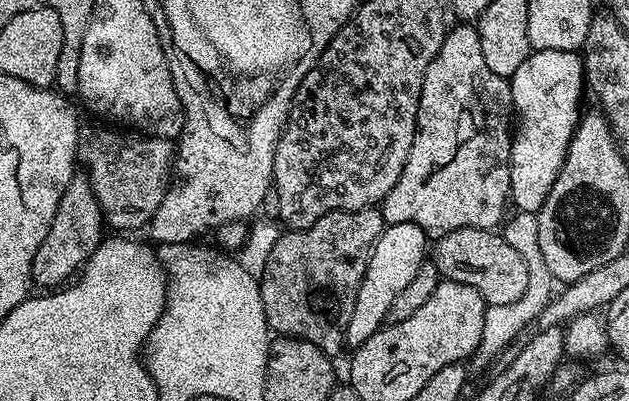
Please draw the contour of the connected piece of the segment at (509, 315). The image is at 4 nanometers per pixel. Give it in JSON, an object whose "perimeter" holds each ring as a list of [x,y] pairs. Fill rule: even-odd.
{"perimeter":[[[515,212],[505,222],[504,236],[508,243],[516,247],[516,251],[522,253],[523,259],[528,263],[528,291],[520,295],[516,303],[500,303],[499,305],[487,305],[484,317],[484,331],[477,353],[474,354],[473,364],[486,365],[497,353],[502,353],[529,325],[537,322],[540,311],[549,303],[552,296],[552,278],[544,259],[540,255],[540,239],[538,238],[538,219],[533,213]],[[514,216],[514,218],[512,218]],[[510,221],[510,222],[509,222]]]}

